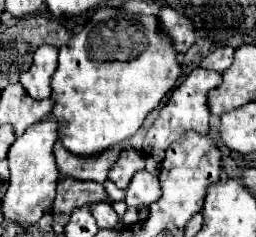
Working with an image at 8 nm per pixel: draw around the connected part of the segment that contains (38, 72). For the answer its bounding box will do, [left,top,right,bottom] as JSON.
[21,46,57,100]

